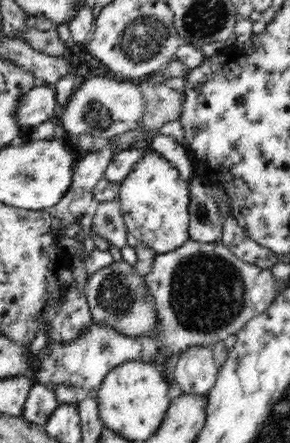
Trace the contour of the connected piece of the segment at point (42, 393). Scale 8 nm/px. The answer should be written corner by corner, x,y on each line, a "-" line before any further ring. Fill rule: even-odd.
35,383
25,400
22,417
30,423
43,426
58,405
53,390

